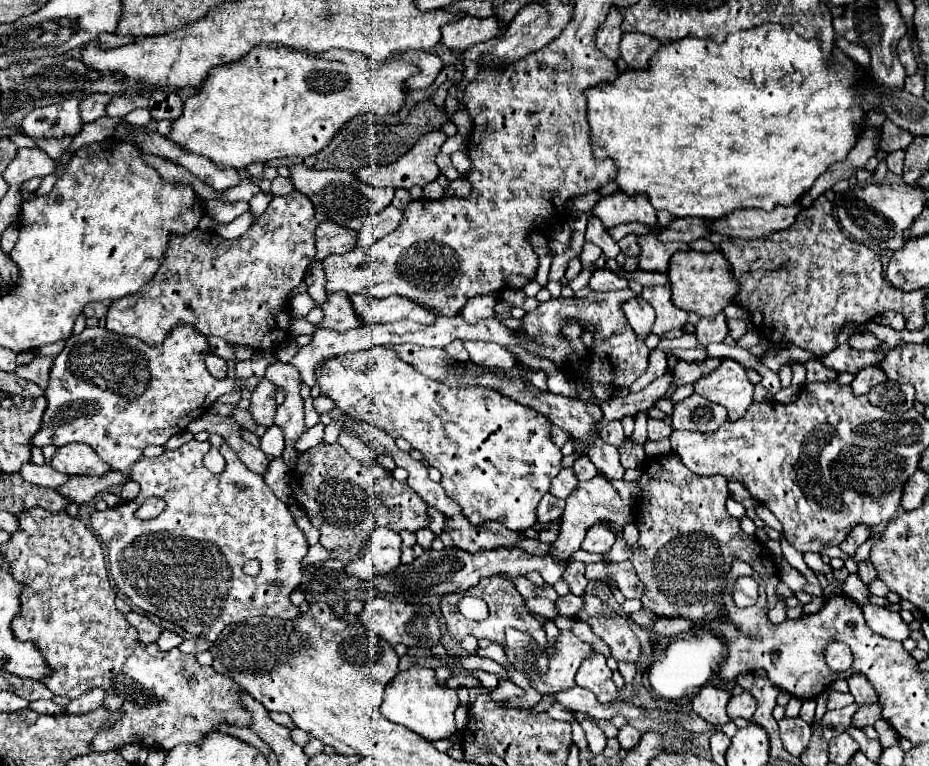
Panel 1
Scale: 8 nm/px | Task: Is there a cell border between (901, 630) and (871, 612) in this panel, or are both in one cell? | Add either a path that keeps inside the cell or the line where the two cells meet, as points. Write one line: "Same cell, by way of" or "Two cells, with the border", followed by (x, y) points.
Same cell, by way of (884, 621)

